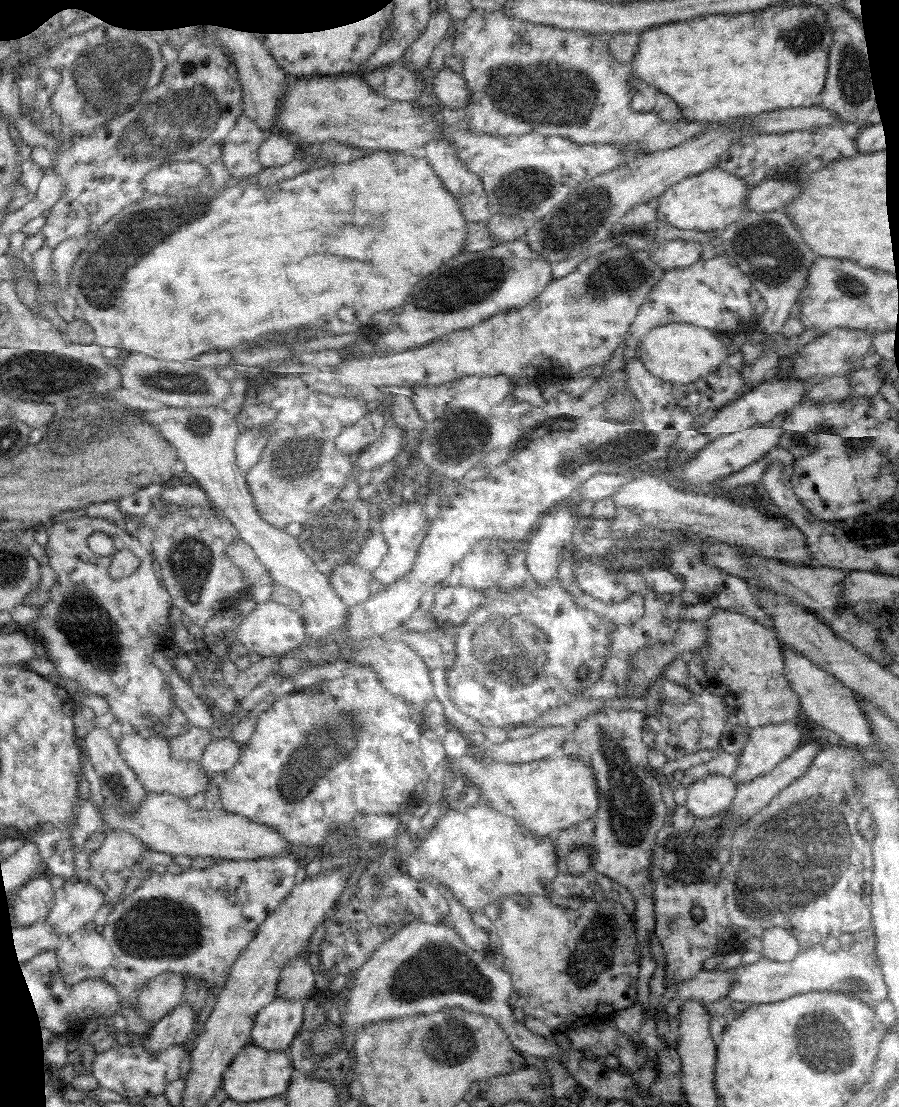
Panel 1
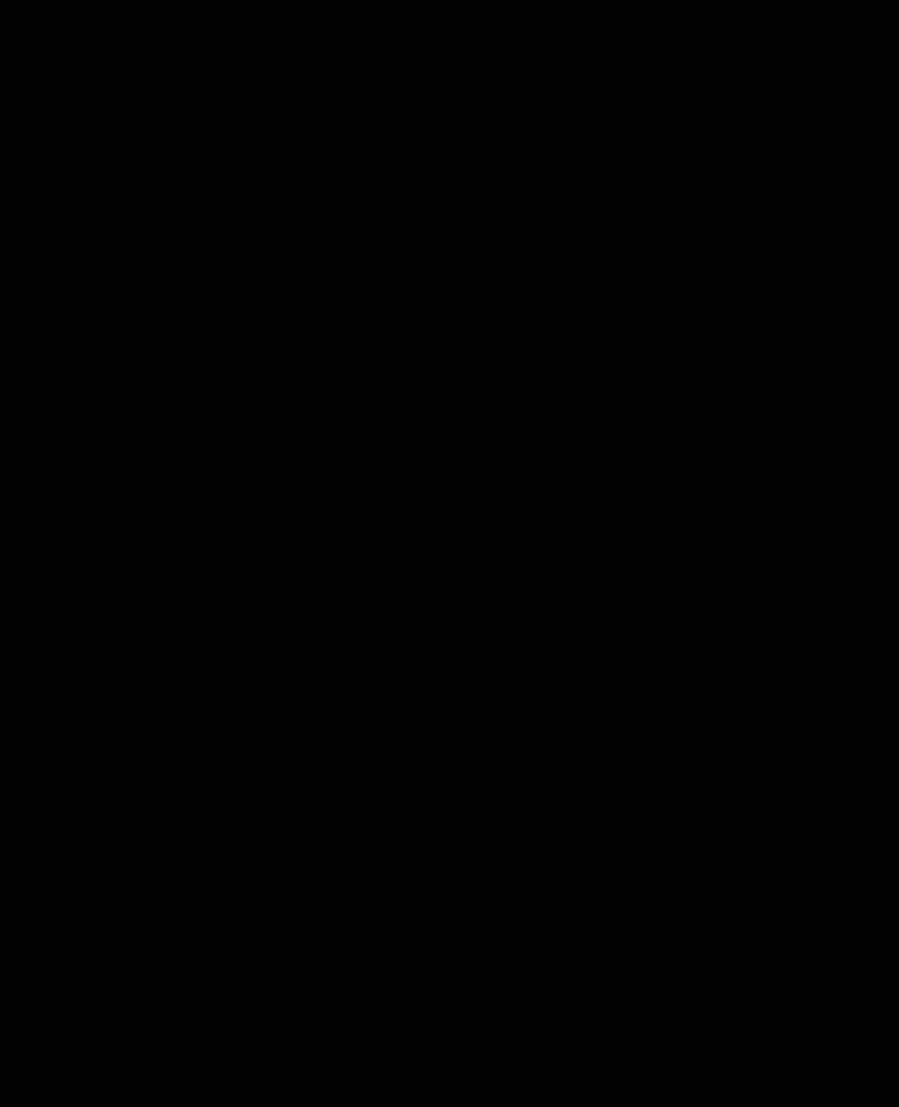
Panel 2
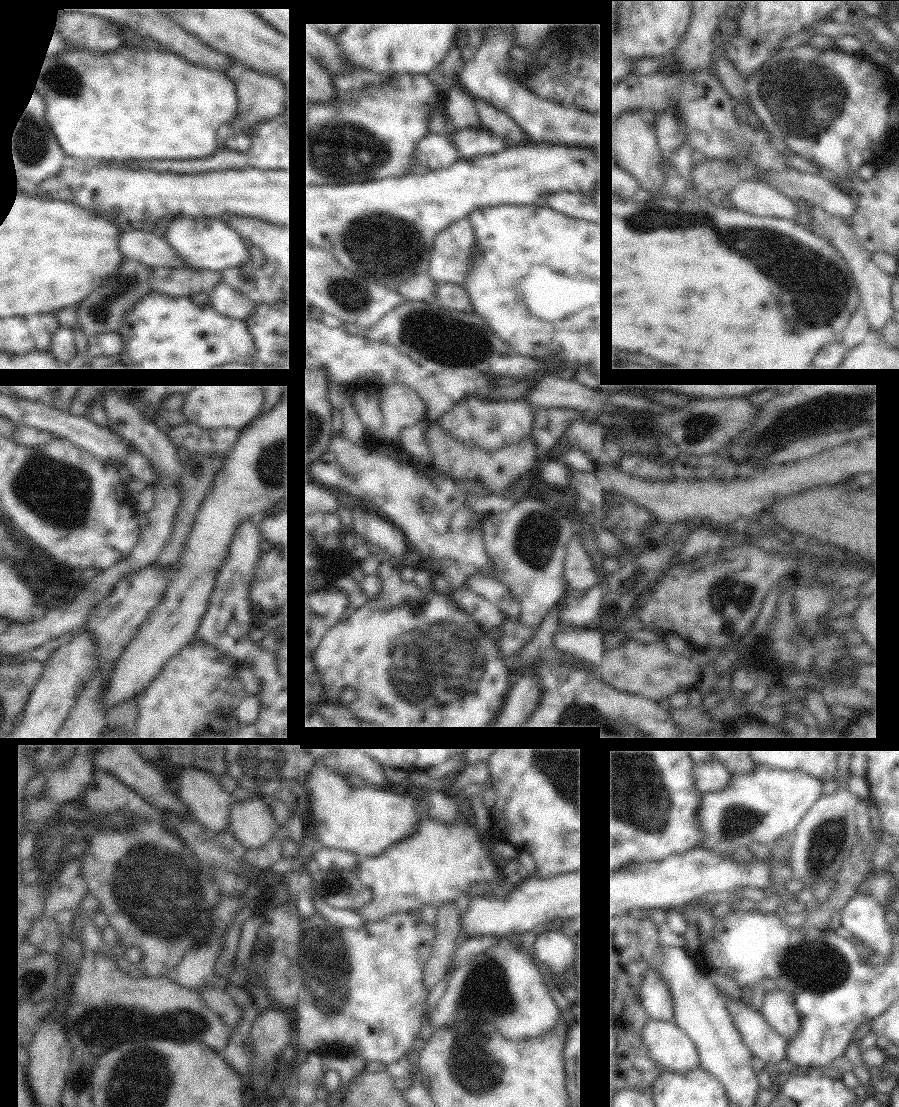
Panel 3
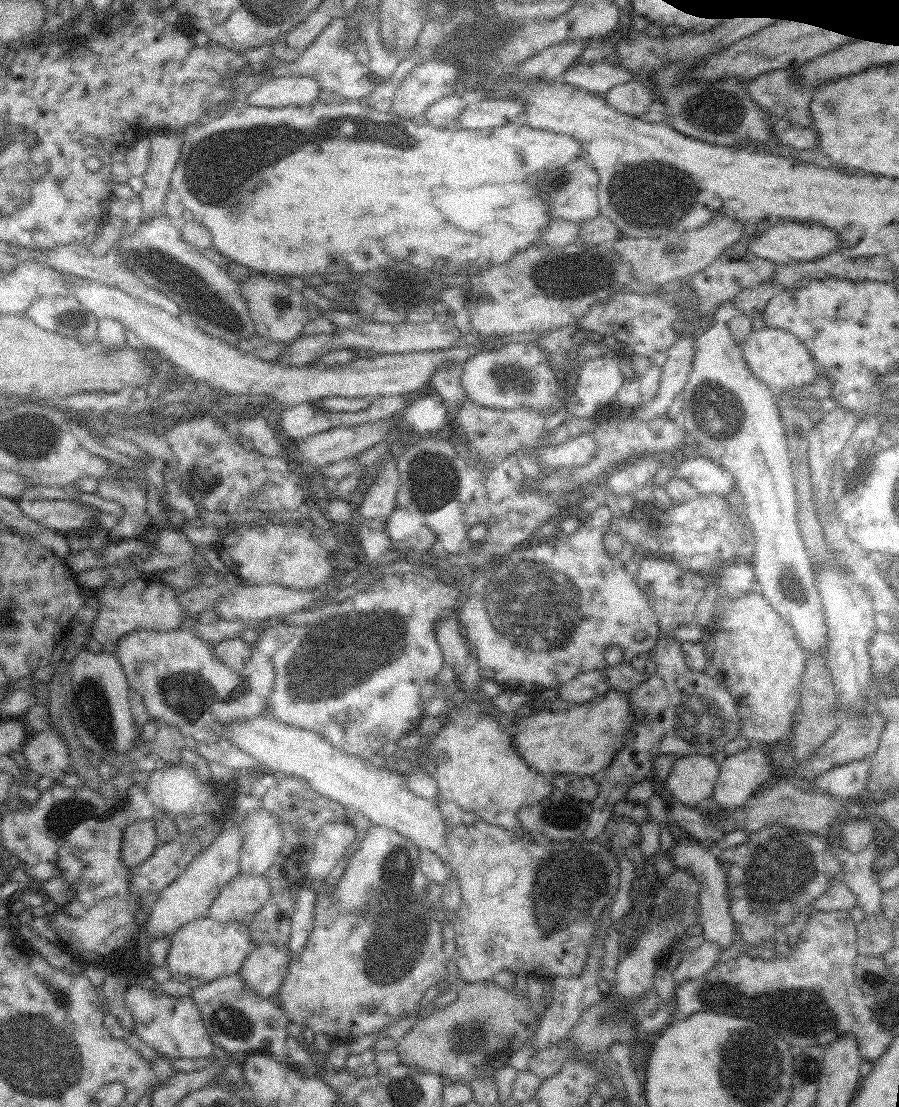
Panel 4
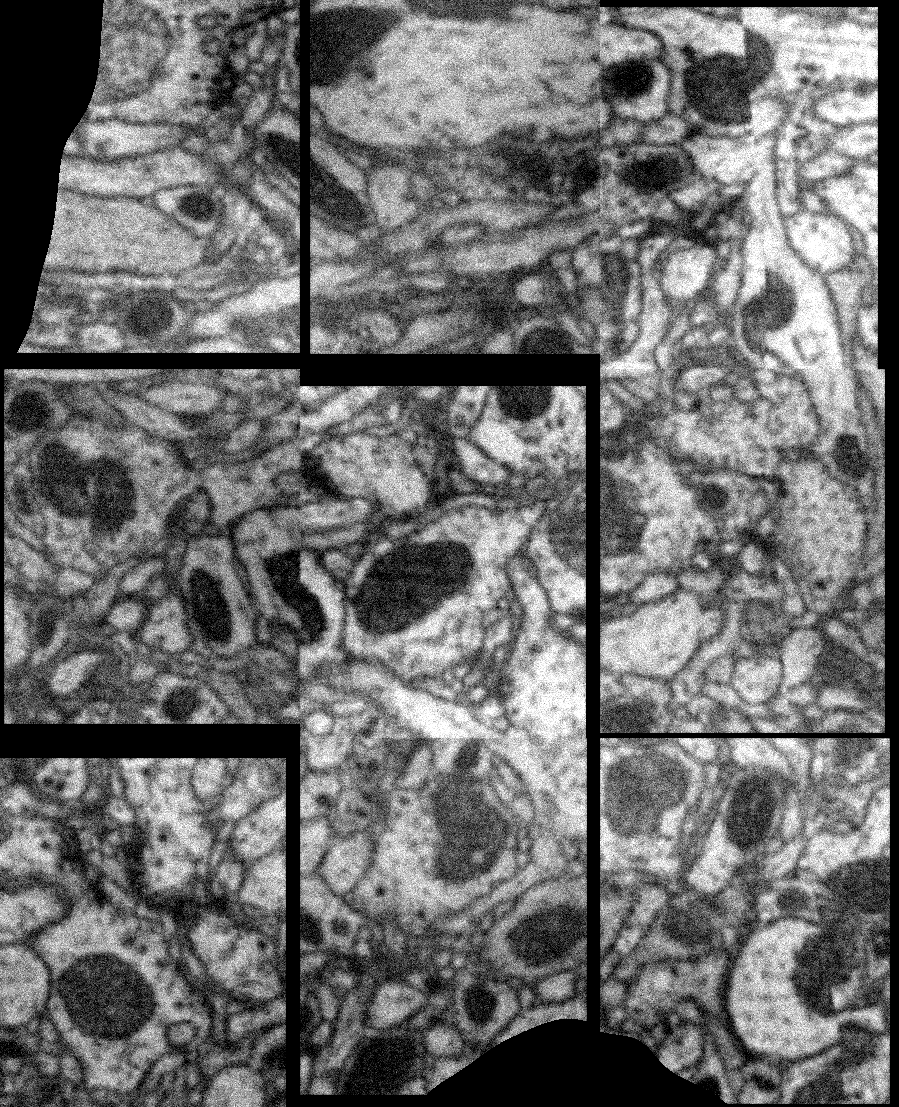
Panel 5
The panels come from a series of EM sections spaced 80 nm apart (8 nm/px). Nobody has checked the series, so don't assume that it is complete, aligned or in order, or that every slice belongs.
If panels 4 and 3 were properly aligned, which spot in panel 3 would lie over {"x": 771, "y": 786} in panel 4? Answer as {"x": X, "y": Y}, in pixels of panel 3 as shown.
{"x": 177, "y": 807}

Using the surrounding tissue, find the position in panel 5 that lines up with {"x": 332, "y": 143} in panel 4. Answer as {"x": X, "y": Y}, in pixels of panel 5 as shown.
{"x": 441, "y": 22}

